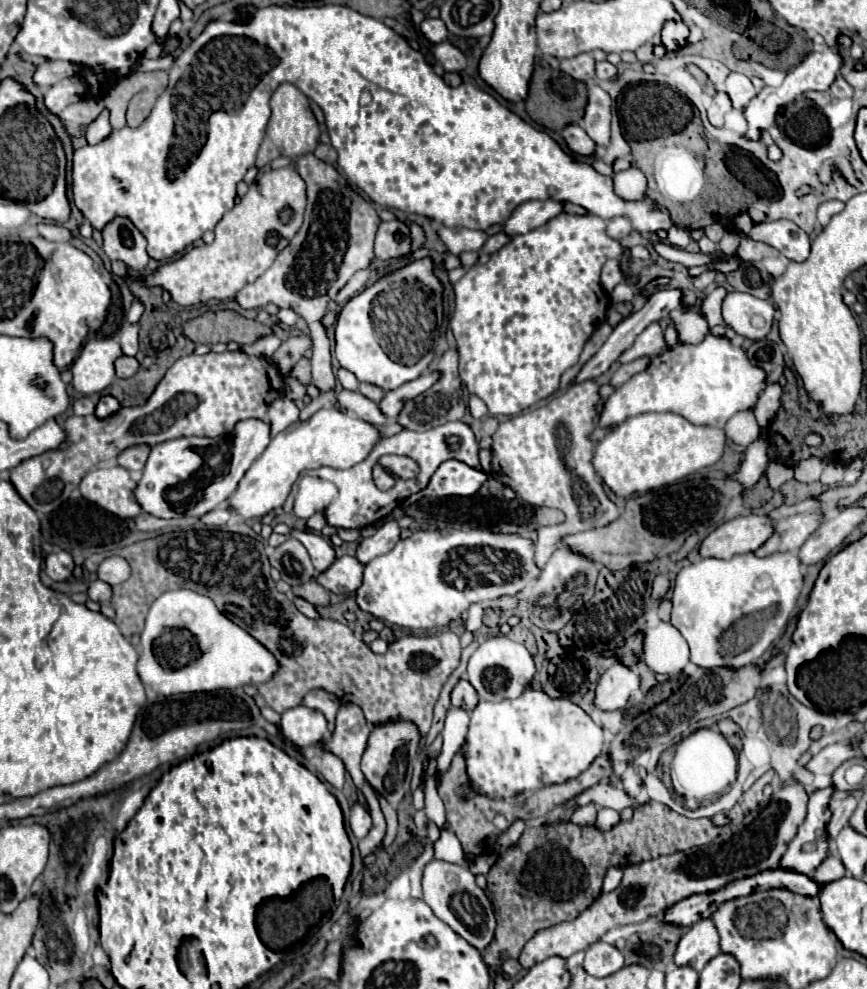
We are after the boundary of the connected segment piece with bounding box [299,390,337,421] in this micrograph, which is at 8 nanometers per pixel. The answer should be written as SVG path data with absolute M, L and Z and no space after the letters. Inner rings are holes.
M334 390L321 393L318 397L311 400L301 411L299 419L305 421L322 408L331 408L334 407L337 403L336 393Z

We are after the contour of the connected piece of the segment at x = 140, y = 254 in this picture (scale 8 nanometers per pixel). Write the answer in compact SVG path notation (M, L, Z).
M122 216L102 228L102 248L112 260L122 260L134 272L142 272L150 260L142 232Z

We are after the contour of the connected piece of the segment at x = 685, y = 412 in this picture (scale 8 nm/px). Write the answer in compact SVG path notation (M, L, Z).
M708 334L704 342L696 346L676 344L660 356L654 356L646 372L640 372L626 384L618 386L604 404L600 426L620 424L630 416L644 412L674 412L692 424L724 428L730 416L756 406L760 392L766 388L764 382L764 370L752 366L742 348L732 346L728 338Z

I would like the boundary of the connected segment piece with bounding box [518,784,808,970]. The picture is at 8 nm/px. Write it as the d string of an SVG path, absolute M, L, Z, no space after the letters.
M788 784L772 794L768 806L754 810L750 816L746 816L746 820L740 826L718 836L714 842L700 848L692 848L688 852L676 852L642 864L626 866L620 886L610 894L602 894L576 920L538 930L522 948L518 956L520 966L528 970L550 956L568 958L574 952L586 950L590 944L600 940L600 936L610 928L642 922L646 918L660 918L668 906L692 894L714 892L734 880L748 878L766 870L776 870L780 866L782 854L786 852L786 846L796 836L798 826L806 818L806 802L808 794L804 786Z

